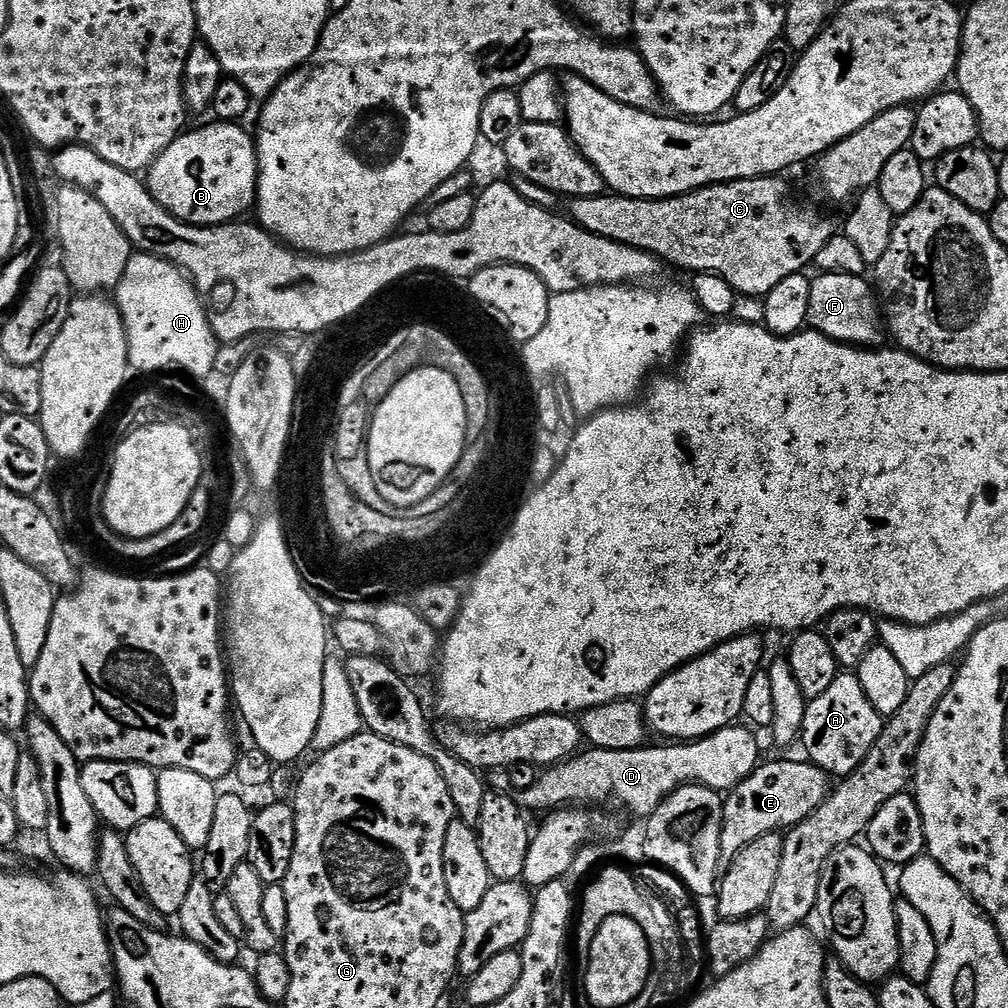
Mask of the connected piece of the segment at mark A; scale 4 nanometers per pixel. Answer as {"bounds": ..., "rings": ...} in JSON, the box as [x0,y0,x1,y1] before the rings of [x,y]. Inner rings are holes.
{"bounds":[802,674,884,778],"rings":[[[856,674],[836,675],[821,697],[809,700],[802,745],[808,751],[807,759],[817,764],[822,771],[836,778],[849,776],[870,754],[870,746],[884,728],[884,720],[866,696]]]}

